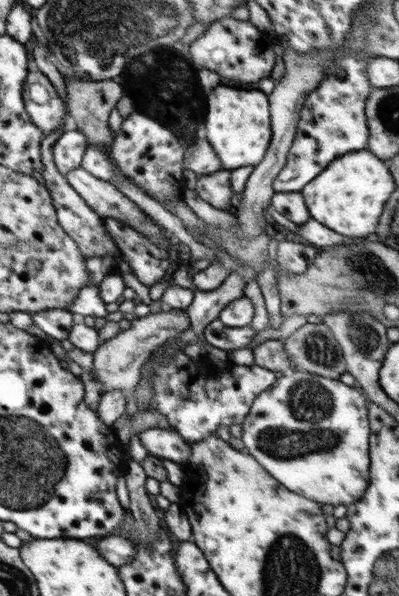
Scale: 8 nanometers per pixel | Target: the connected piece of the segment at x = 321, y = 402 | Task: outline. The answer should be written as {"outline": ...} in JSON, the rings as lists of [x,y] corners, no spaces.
{"outline":[[[294,370],[276,379],[270,388],[257,397],[241,424],[242,442],[282,486],[322,504],[348,506],[360,500],[370,482],[368,412],[367,398],[354,386],[347,386],[340,379]]]}

